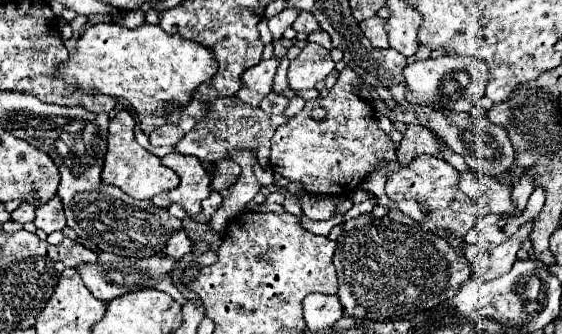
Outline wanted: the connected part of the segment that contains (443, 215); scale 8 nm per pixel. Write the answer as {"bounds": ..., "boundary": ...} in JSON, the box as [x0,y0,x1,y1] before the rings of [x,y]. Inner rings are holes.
{"bounds":[386,155,488,247],"boundary":[[[422,155],[418,159],[414,159],[410,165],[406,165],[404,169],[398,167],[386,181],[386,195],[392,201],[400,201],[400,199],[414,199],[418,203],[426,203],[430,207],[430,215],[424,217],[424,225],[416,225],[424,231],[432,231],[438,227],[446,227],[450,231],[448,243],[452,247],[458,247],[464,239],[464,235],[468,233],[468,229],[474,225],[476,217],[482,217],[484,213],[488,213],[488,207],[474,203],[468,195],[464,195],[458,187],[458,171],[446,163],[444,159],[438,157],[430,157],[430,155]]]}

